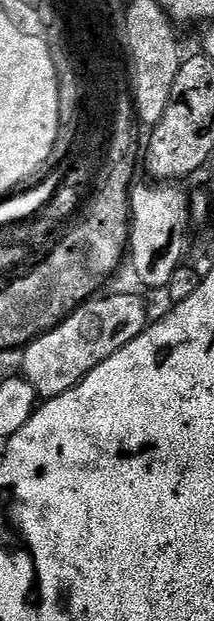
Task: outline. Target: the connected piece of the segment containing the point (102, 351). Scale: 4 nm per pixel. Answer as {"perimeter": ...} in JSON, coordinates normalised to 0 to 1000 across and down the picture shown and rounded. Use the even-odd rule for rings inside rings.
{"perimeter":[[[509,473],[495,480],[472,478],[421,480],[350,502],[332,502],[332,509],[313,509],[313,515],[294,515],[238,535],[182,541],[93,565],[93,601],[154,620],[178,643],[224,644],[350,625],[350,618],[369,618],[430,596],[463,593],[463,586],[481,586],[481,580],[537,573],[537,567],[556,567],[556,560],[612,554],[612,548],[631,548],[631,541],[664,538],[682,525],[701,523],[696,499],[650,475]]]}

